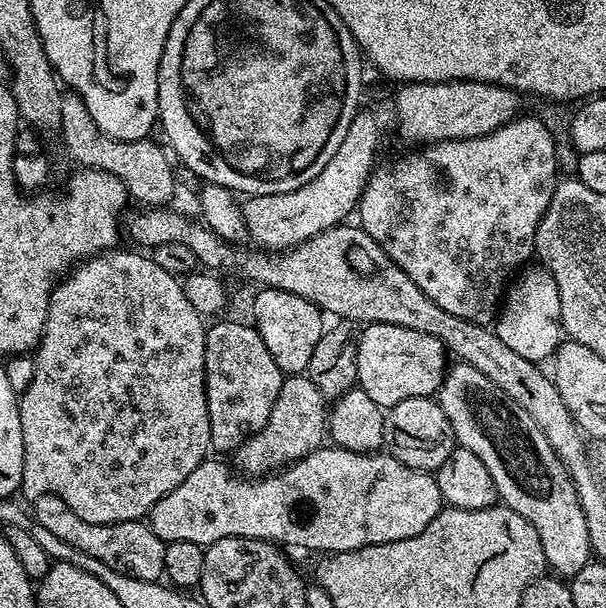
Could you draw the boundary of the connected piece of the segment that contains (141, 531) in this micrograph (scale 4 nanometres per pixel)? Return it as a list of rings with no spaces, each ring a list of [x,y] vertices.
[[[55,493],[33,498],[32,505],[34,505],[33,524],[52,531],[52,535],[56,535],[56,539],[64,539],[68,547],[76,547],[76,551],[112,567],[112,571],[123,573],[132,579],[153,582],[157,582],[165,574],[164,551],[167,542],[161,541],[145,520],[111,525],[92,523],[88,519],[80,519],[80,515],[76,515],[69,500],[58,497]]]

